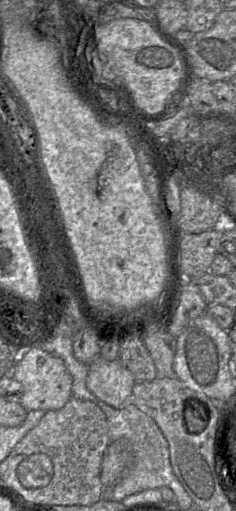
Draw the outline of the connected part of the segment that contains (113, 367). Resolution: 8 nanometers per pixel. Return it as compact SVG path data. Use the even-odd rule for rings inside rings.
M98 356L89 364L87 388L101 401L115 409L122 409L131 402L136 380L119 361L109 361Z

